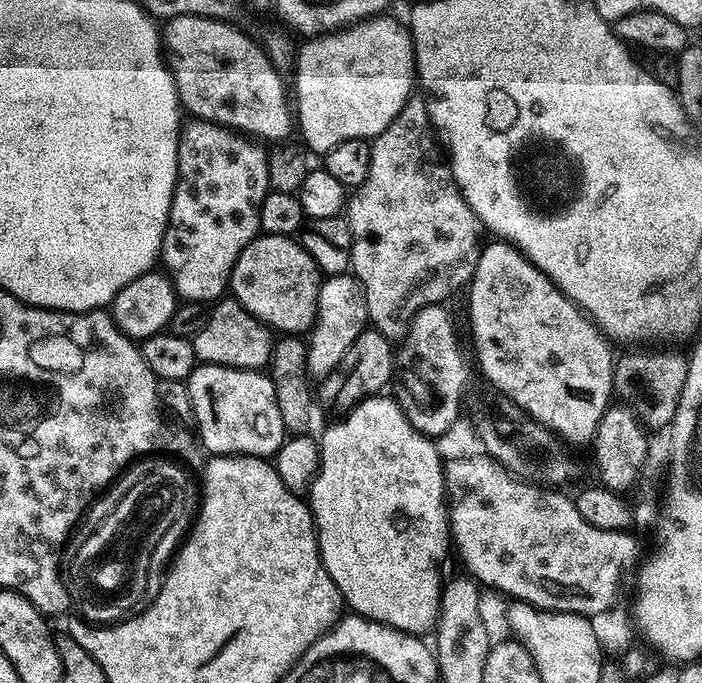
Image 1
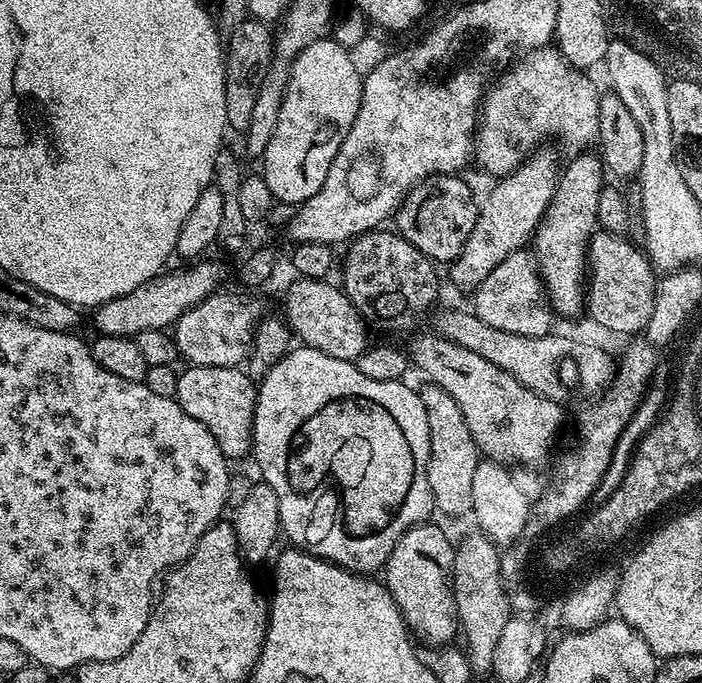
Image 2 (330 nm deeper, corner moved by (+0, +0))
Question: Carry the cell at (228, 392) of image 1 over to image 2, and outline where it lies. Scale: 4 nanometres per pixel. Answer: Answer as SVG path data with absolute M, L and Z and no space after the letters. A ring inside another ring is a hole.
M188 366L185 369L185 372L181 371L178 375L178 390L175 395L175 399L180 401L182 410L186 410L186 414L190 414L190 418L202 422L202 426L206 426L206 430L210 430L210 434L214 434L214 442L218 442L222 454L229 461L235 462L239 456L247 457L252 451L252 423L256 412L257 381L240 368Z

